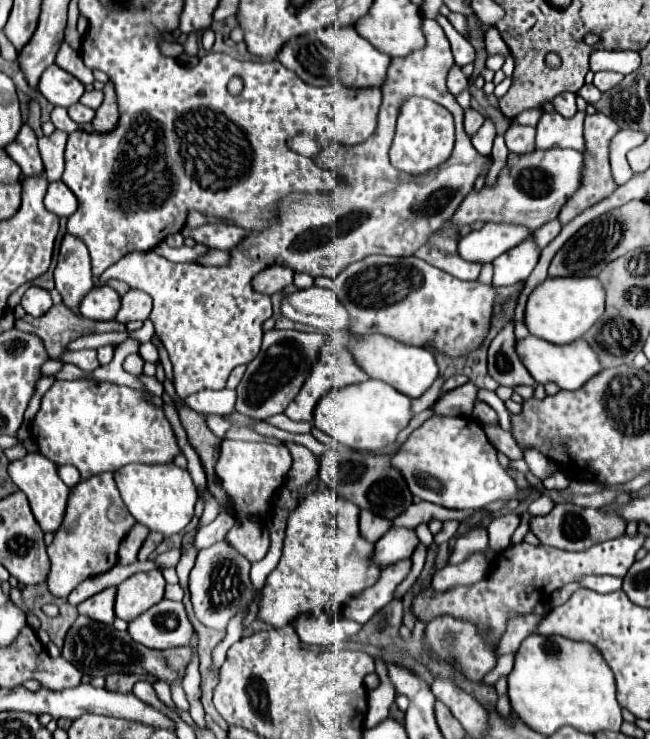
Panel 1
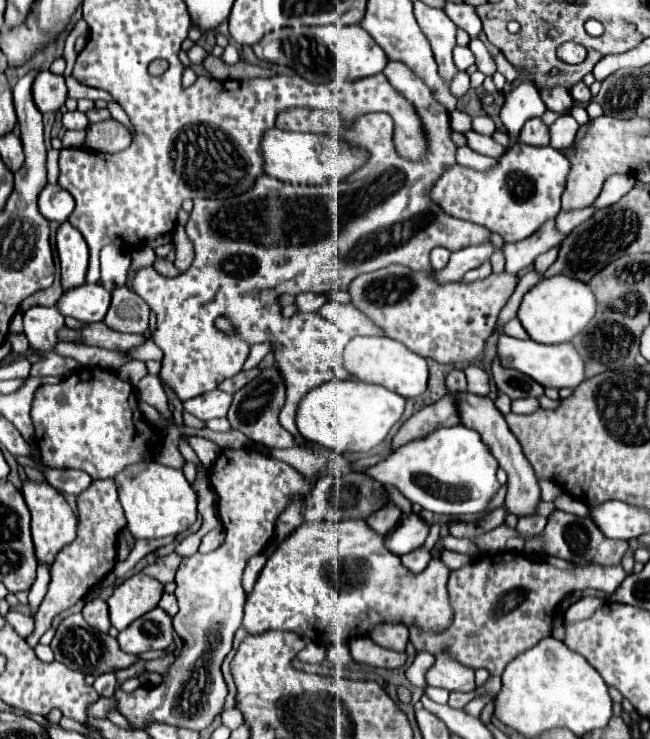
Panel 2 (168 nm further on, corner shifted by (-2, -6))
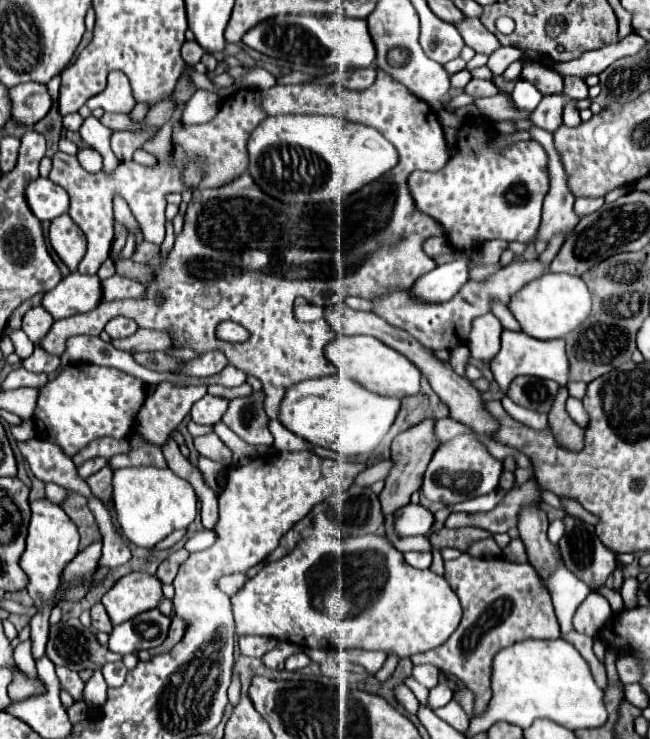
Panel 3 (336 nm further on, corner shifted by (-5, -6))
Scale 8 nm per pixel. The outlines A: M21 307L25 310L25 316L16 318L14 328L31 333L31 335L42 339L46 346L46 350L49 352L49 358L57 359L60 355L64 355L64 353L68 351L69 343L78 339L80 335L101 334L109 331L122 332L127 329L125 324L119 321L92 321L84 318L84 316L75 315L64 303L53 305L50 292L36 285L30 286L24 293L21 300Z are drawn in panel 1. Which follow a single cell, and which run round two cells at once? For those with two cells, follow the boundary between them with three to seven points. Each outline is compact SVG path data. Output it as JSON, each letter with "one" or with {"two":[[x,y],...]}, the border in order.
{"A":{"two":[[52,304],[38,316],[32,317],[27,313],[25,314]]}}

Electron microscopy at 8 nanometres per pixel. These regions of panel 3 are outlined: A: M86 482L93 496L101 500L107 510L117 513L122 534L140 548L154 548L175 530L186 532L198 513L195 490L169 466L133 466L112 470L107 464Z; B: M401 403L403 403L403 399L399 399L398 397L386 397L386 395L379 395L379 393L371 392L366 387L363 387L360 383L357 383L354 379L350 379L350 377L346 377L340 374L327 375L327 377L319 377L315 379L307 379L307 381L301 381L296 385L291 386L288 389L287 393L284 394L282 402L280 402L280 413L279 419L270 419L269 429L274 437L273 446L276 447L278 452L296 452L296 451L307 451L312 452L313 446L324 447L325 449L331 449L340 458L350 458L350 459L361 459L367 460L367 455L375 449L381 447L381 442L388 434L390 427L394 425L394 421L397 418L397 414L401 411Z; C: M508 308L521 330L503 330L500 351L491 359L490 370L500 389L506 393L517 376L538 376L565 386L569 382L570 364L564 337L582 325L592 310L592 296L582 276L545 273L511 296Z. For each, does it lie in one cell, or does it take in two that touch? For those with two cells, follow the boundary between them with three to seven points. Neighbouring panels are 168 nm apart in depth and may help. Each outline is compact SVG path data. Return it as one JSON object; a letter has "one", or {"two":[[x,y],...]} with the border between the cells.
{"A":{"two":[[114,470],[111,499],[113,510]]},"B":{"two":[[277,420],[296,435],[314,445]]},"C":{"two":[[520,331],[523,330],[534,338],[543,340],[563,338]]}}

